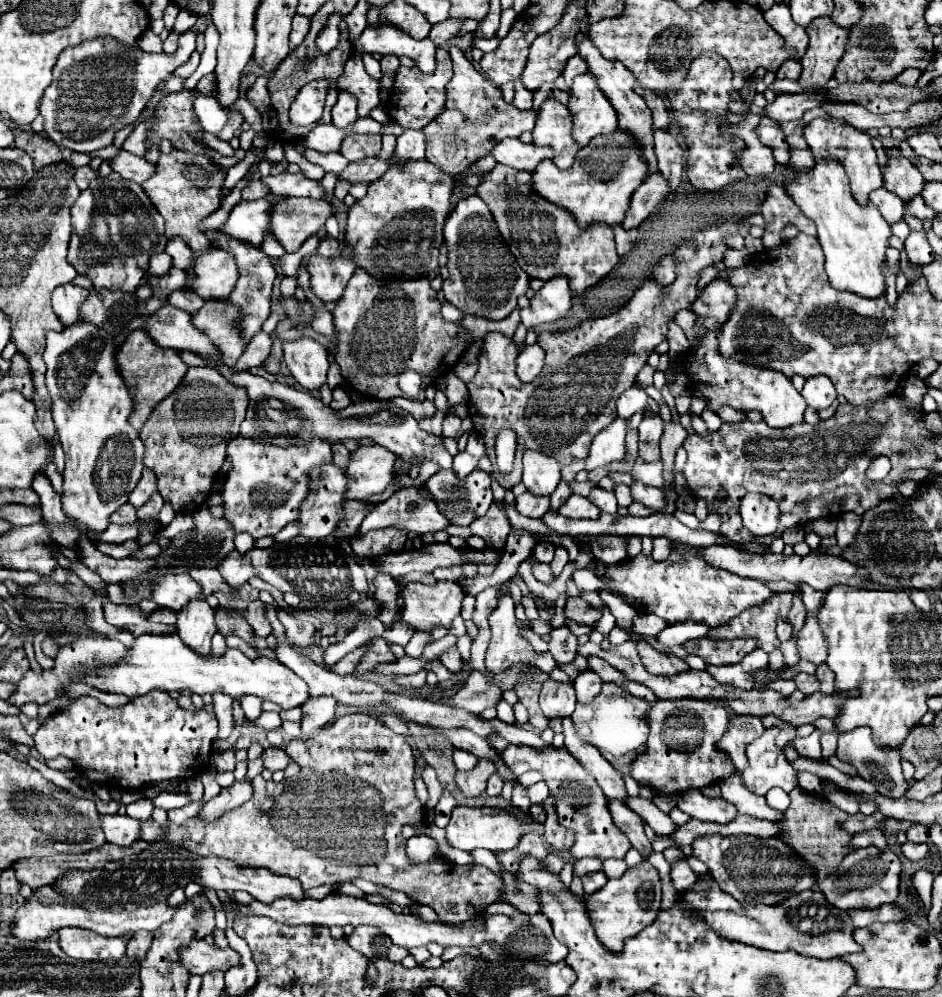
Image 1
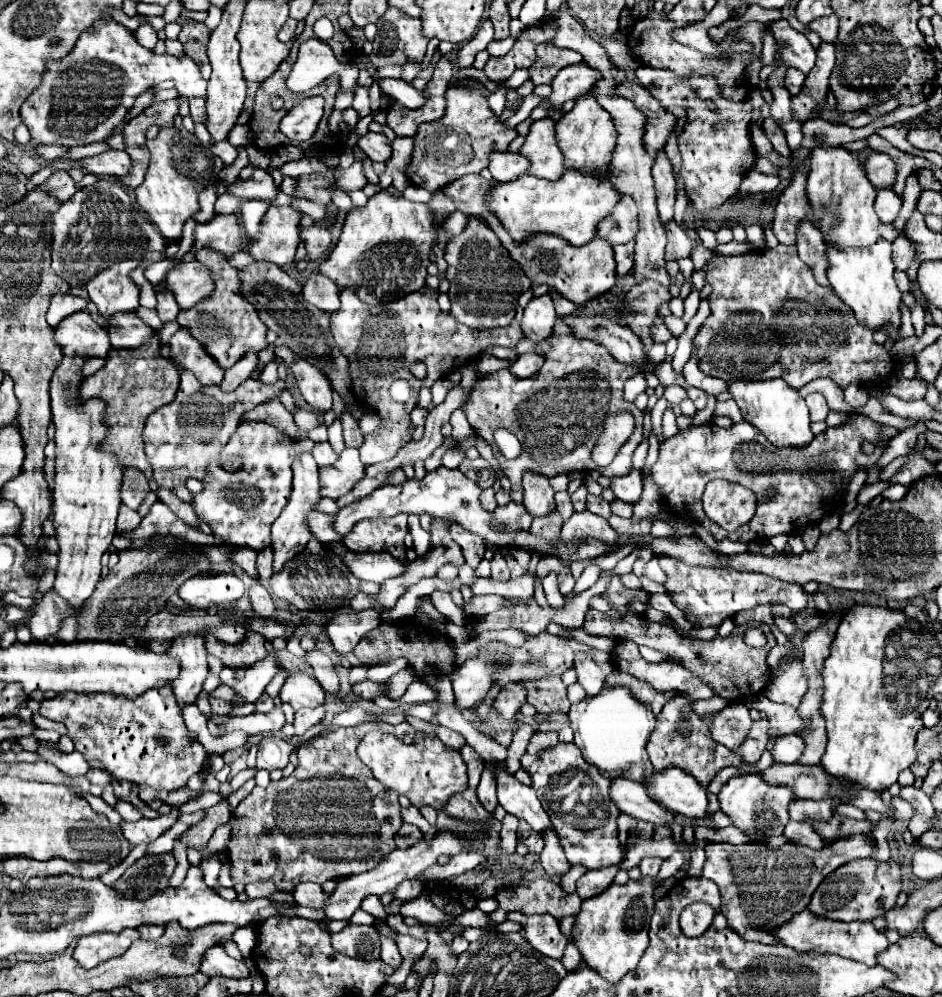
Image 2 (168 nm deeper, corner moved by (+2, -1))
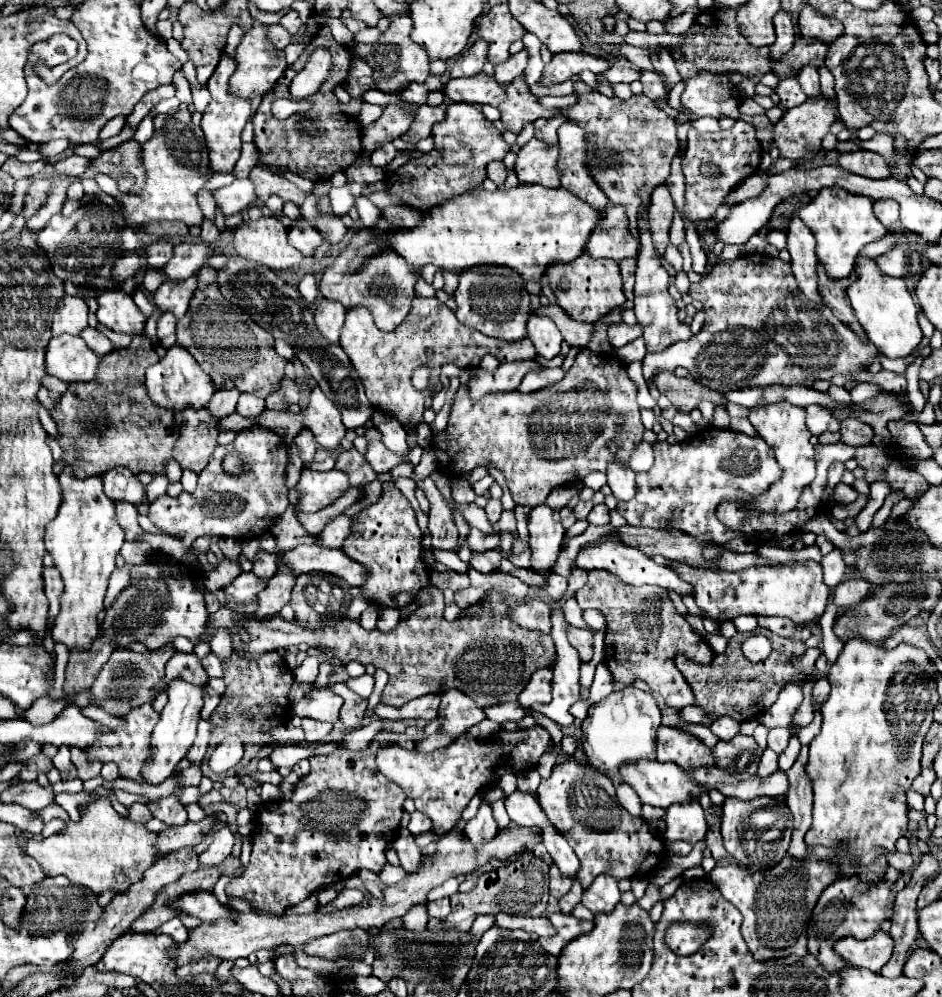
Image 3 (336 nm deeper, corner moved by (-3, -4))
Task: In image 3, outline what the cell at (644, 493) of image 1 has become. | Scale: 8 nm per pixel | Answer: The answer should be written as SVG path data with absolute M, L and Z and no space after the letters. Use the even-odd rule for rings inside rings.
M610 463L606 475L608 475L608 485L610 485L616 499L630 501L632 495L636 495L636 479L634 479L636 475L630 467Z

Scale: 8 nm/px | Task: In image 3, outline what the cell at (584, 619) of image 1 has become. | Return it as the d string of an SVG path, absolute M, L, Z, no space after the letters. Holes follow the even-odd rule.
M736 633L730 641L728 647L722 655L716 655L712 659L712 663L702 665L696 663L684 655L676 655L674 663L680 669L680 673L686 677L686 681L690 683L690 687L694 689L696 695L696 705L704 707L712 717L716 719L720 715L732 715L732 719L754 719L760 715L760 711L764 711L766 707L770 707L776 701L776 695L780 693L780 687L784 687L784 683L788 681L800 681L802 677L810 675L810 671L796 671L794 667L790 667L786 661L782 661L782 657L774 655L768 657L762 663L752 663L742 655L742 641L746 639L746 633Z

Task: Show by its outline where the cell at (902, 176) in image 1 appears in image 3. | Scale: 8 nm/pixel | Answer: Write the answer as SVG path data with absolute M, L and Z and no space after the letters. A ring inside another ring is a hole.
M856 151L856 153L844 153L840 157L840 167L846 171L852 171L856 175L868 177L868 179L886 179L890 175L890 167L884 161L882 155L872 151Z

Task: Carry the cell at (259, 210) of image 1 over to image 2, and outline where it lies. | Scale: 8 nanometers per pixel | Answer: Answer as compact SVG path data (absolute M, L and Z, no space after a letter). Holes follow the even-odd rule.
M215 216L207 224L199 224L193 234L191 250L197 252L201 248L215 248L225 256L231 256L239 250L247 248L247 234L237 216Z

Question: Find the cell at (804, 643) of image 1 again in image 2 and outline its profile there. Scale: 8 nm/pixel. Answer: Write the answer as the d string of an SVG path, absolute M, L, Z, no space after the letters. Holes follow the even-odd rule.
M793 658L793 660L781 664L779 674L769 684L765 696L773 702L789 704L789 706L797 708L805 692L807 692L807 676L803 672L803 664L799 658Z

